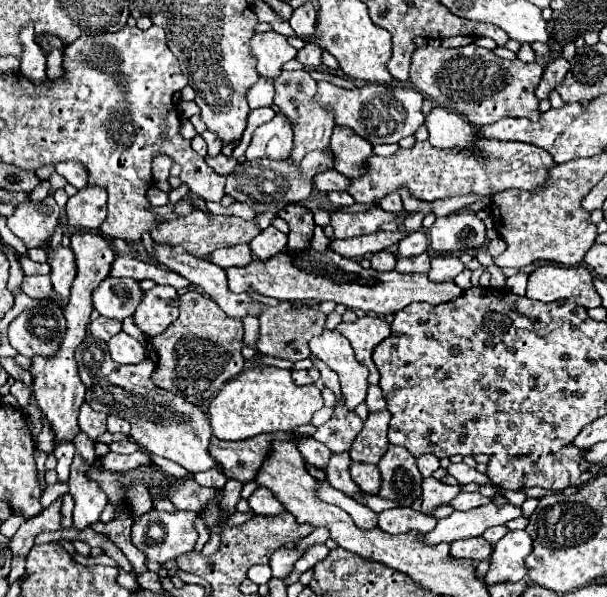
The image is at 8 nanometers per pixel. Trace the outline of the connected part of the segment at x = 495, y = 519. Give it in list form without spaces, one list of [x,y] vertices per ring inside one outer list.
[[[511,503],[507,505],[483,505],[479,509],[469,511],[453,511],[449,517],[439,519],[435,529],[423,535],[423,543],[437,545],[441,541],[453,543],[457,539],[467,537],[479,537],[487,527],[493,525],[505,525],[507,521],[521,517],[521,507],[515,507]]]

